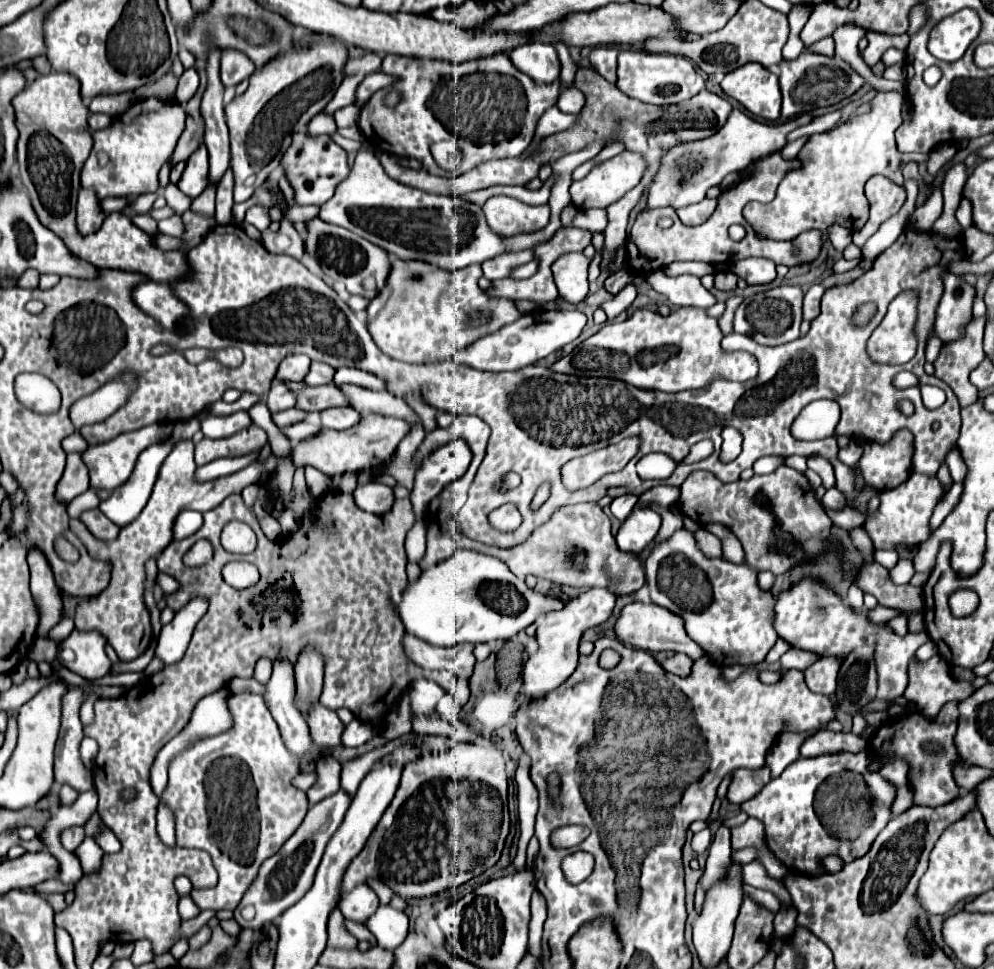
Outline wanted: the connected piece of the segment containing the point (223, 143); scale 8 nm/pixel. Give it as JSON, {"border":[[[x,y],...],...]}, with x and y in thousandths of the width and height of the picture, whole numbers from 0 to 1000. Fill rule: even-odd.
{"border":[[[212,53],[206,65],[208,92],[202,102],[206,125],[206,150],[210,154],[210,185],[220,187],[230,172],[230,135],[224,117],[224,86],[220,79],[220,53]]]}

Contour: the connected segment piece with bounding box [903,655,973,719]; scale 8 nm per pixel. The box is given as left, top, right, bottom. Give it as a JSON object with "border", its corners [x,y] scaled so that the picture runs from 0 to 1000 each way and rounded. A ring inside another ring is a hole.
{"border":[[[941,676],[939,680],[931,682],[931,684],[914,684],[914,707],[908,715],[908,719],[912,723],[923,725],[925,734],[933,740],[933,742],[941,742],[941,738],[947,734],[949,725],[955,723],[969,723],[979,715],[979,709],[975,707],[975,703],[959,703],[959,699],[955,699],[953,695],[953,684]]]}

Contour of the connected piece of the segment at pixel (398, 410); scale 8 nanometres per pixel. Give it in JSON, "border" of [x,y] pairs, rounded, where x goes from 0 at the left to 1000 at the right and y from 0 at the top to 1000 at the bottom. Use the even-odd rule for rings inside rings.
{"border":[[[339,397],[349,412],[353,412],[353,422],[361,426],[379,426],[387,430],[407,430],[407,424],[413,422],[405,412],[397,412],[389,401],[373,404],[359,397]]]}

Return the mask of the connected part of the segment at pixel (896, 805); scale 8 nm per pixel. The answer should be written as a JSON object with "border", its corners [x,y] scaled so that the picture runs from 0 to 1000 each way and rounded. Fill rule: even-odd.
{"border":[[[910,810],[903,814],[900,827],[896,832],[897,843],[902,842],[920,830],[920,820],[914,810]]]}

